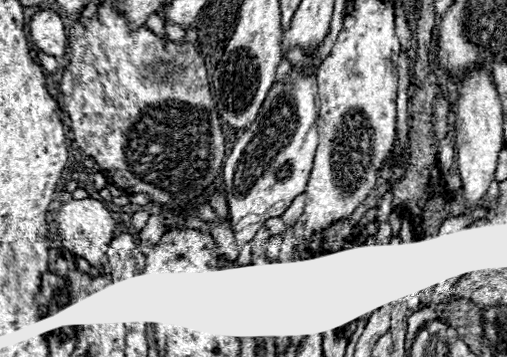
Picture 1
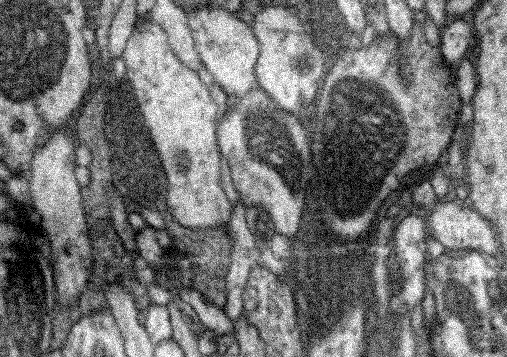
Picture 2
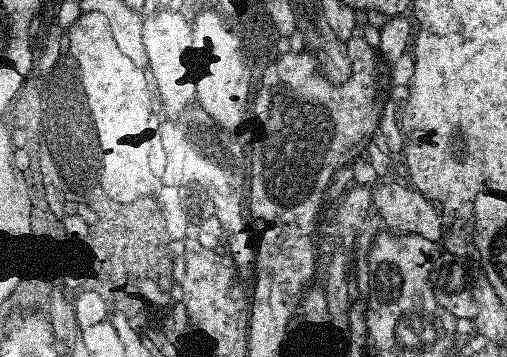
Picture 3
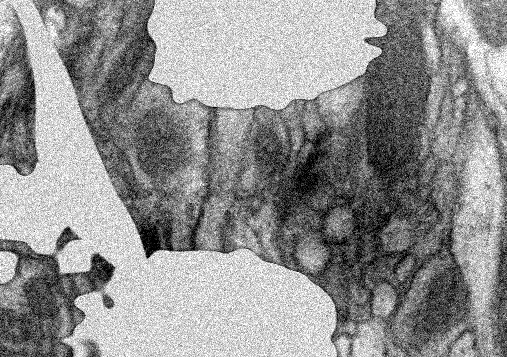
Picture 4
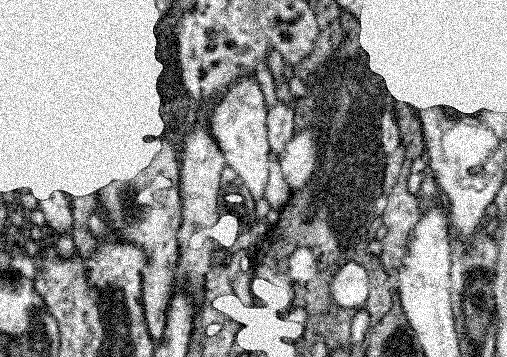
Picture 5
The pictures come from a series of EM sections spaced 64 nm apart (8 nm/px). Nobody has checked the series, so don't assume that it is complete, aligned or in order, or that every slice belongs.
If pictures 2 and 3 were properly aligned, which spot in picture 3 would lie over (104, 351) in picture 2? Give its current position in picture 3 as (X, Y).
(34, 333)

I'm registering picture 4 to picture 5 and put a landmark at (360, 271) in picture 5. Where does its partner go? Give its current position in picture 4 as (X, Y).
(410, 217)

